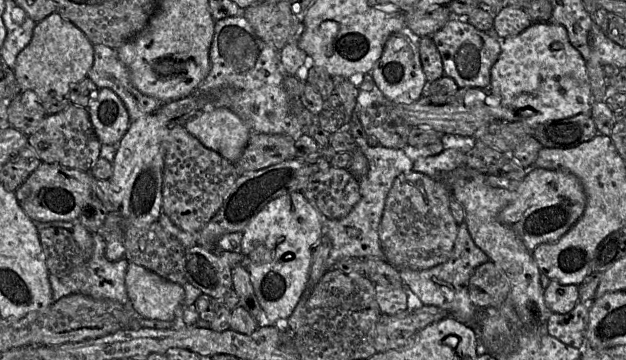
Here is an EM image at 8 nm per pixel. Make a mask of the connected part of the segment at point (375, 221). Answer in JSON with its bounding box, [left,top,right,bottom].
[325,113,414,270]

